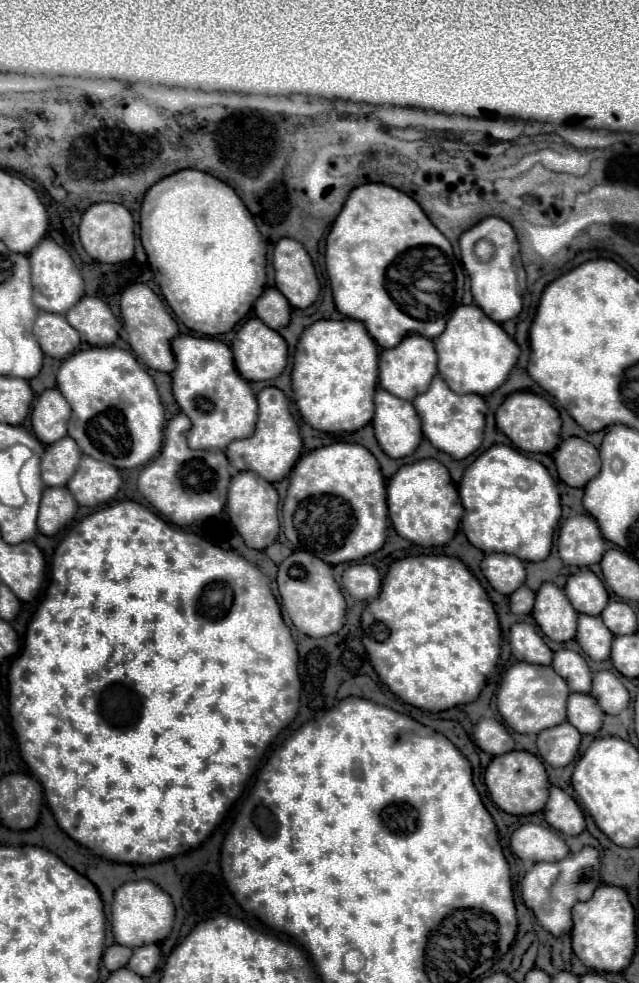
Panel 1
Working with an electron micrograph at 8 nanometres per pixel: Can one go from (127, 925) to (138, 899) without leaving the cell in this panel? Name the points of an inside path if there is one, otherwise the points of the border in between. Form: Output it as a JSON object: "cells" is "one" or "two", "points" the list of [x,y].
{"cells":"one","points":[[130,918]]}

